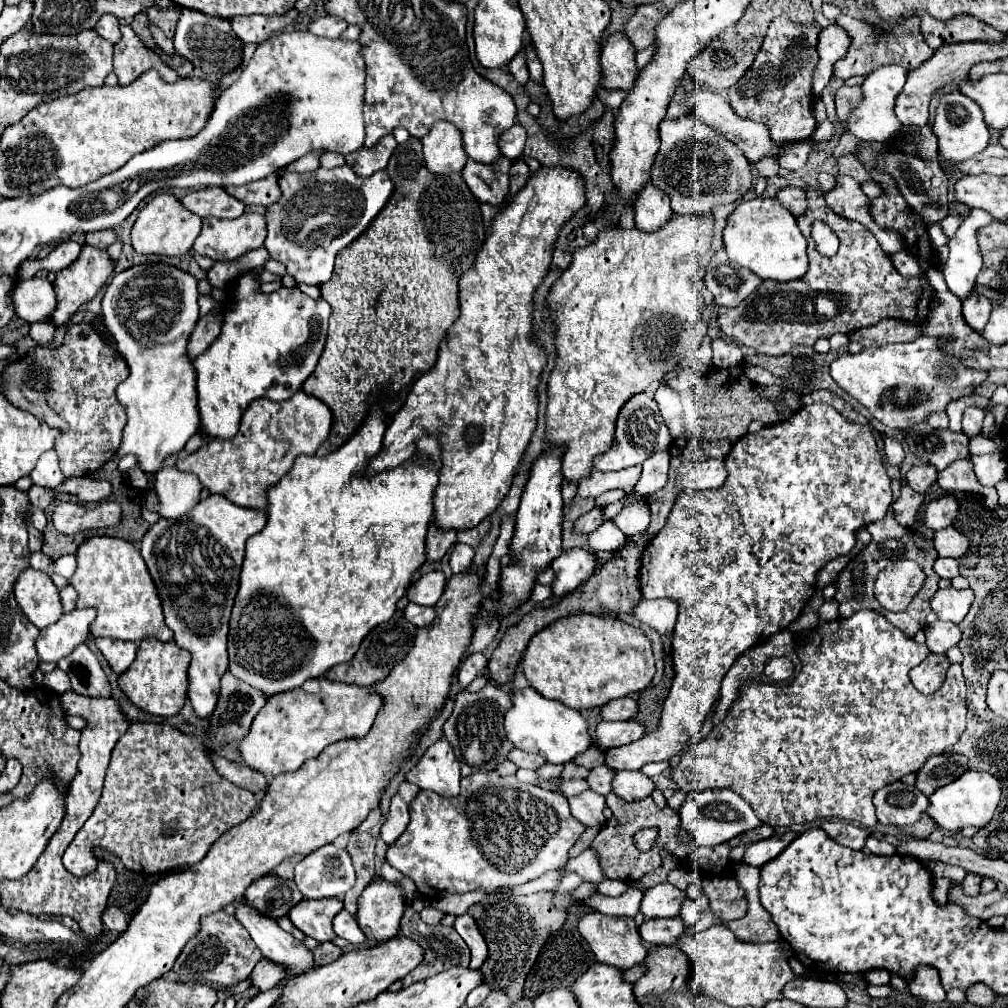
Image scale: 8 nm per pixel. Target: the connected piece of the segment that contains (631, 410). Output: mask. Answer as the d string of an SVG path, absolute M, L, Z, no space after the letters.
M637 393L621 407L619 417L617 417L615 441L609 451L605 451L593 459L593 467L599 471L619 471L625 467L641 465L653 453L669 449L669 445L671 445L671 435L669 435L667 425L663 423L663 417L659 413L655 399L649 393Z

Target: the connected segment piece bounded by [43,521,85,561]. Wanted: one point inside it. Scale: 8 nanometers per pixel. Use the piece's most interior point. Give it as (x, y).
(55, 544)

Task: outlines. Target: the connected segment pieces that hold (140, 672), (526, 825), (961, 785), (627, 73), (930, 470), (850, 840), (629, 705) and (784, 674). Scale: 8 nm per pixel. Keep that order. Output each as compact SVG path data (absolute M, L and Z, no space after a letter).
M143 639L137 649L137 657L131 663L131 667L119 677L119 685L123 693L143 711L155 713L155 715L177 715L187 699L187 669L189 669L191 653L177 647L177 643L171 641L159 641L159 639Z
M479 771L477 775L461 779L461 793L451 799L435 795L433 791L419 791L409 813L411 823L403 835L389 845L387 861L409 877L417 891L427 899L439 899L447 893L467 893L473 889L497 891L537 879L545 871L561 869L569 859L567 851L587 829L571 815L569 803L563 795L521 783L515 775L501 777L495 771Z
M965 771L959 779L955 779L951 785L945 785L941 789L937 789L929 801L931 807L927 809L927 815L931 815L935 819L935 823L947 831L961 831L967 825L975 825L975 827L985 827L995 809L997 803L1001 799L1001 783L997 777L993 777L991 773L981 773L981 771Z
M623 33L609 37L607 45L601 51L601 83L599 87L609 91L629 93L637 81L635 67L635 49Z
M915 465L907 471L907 483L917 493L927 493L927 489L937 481L937 469L931 465Z
M827 821L821 825L821 829L837 843L841 843L843 847L849 849L863 849L865 841L869 837L869 831L851 823L843 823L843 821Z
M621 697L601 707L601 717L605 721L625 721L631 719L635 713L637 713L637 703L631 697Z
M771 659L765 667L765 673L771 681L785 681L793 675L793 663L789 659Z

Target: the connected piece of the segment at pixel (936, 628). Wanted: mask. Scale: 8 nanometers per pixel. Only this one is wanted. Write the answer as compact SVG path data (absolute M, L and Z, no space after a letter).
M935 621L931 625L927 625L925 629L925 637L927 637L927 647L933 653L945 653L949 647L957 645L961 639L961 631L955 623L947 623L947 621Z

